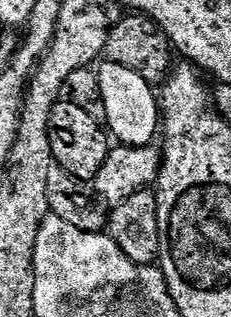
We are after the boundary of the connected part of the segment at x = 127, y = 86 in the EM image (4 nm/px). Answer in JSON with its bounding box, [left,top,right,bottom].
[96,62,160,148]

